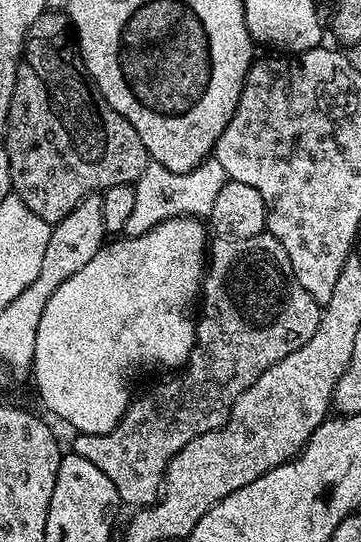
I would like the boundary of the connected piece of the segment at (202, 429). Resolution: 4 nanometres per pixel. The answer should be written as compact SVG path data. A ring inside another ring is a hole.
M267 233L246 237L245 239L222 239L216 237L211 240L210 250L206 255L206 270L202 284L202 303L203 299L204 312L198 315L198 322L196 323L196 345L192 349L192 356L189 357L188 362L184 364L182 370L177 374L181 375L177 379L168 379L165 383L160 383L157 387L150 388L141 399L133 398L128 404L128 411L118 421L118 425L114 429L110 429L110 433L105 435L77 434L75 436L76 440L73 441L72 447L70 447L71 454L78 457L86 457L86 461L91 461L94 465L98 465L98 469L102 469L102 473L106 473L106 477L110 477L110 481L116 490L117 500L121 504L129 503L132 509L152 506L162 494L164 472L168 470L172 458L187 443L194 441L194 437L223 427L230 417L234 401L238 401L238 397L242 397L242 393L246 393L246 389L250 389L250 385L254 385L254 381L258 381L258 377L262 377L262 373L266 373L266 369L270 369L270 365L282 361L282 357L290 357L290 353L294 353L294 349L302 349L302 345L306 345L306 341L310 341L310 337L314 337L314 329L318 329L318 321L320 320L320 312L322 310L321 304L316 303L314 297L310 297L310 293L306 293L306 289L302 289L302 285L298 285L298 277L294 277L294 269L290 265L290 257L286 257L286 249L282 249L282 245L278 240L273 235Z

